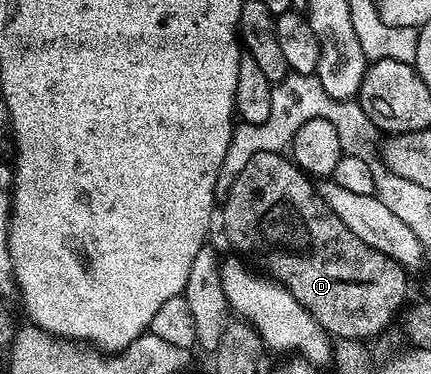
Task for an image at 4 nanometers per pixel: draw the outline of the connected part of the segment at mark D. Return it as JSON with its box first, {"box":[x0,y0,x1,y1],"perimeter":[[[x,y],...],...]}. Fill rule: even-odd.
{"box":[221,152,408,341],"perimeter":[[[259,152],[249,158],[245,169],[237,175],[222,200],[221,215],[222,211],[223,231],[235,250],[232,252],[246,257],[264,276],[274,279],[293,293],[295,300],[328,336],[335,338],[336,335],[342,341],[367,341],[367,338],[381,334],[390,323],[392,326],[393,316],[400,310],[407,295],[408,272],[402,264],[370,248],[347,229],[319,196],[316,184],[286,154]]]}

